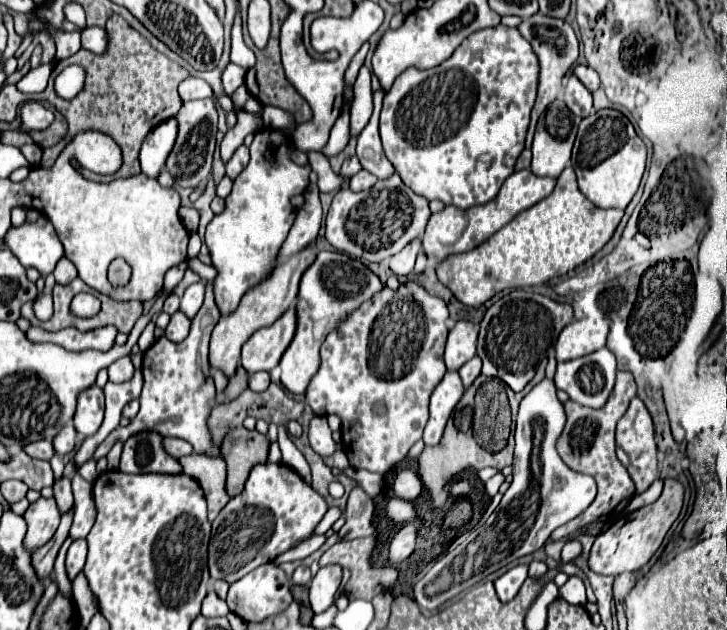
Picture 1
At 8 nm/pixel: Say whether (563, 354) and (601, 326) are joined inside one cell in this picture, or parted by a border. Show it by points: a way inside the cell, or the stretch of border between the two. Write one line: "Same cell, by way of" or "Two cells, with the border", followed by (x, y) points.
Same cell, by way of (563, 348), (584, 332)

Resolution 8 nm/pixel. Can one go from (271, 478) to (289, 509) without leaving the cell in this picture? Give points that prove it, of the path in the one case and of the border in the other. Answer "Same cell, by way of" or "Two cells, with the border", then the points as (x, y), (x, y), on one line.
Same cell, by way of (281, 492)

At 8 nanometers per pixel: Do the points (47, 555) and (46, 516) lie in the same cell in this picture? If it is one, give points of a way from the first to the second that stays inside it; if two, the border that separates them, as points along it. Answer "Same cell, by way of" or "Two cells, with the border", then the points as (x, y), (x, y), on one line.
Two cells, with the border (32, 552), (34, 552), (35, 549), (43, 548), (43, 545), (46, 545), (55, 536), (62, 514)

